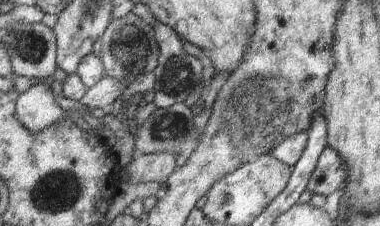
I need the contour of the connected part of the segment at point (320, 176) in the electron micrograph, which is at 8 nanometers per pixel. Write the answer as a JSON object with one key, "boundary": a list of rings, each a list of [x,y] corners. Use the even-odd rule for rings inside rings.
{"boundary":[[[327,145],[311,173],[306,191],[323,196],[341,191],[347,186],[347,173],[346,162]]]}

